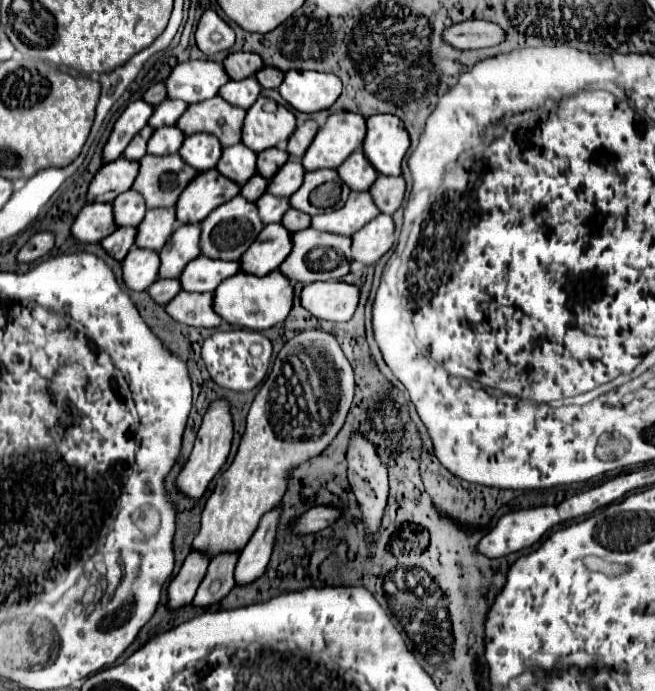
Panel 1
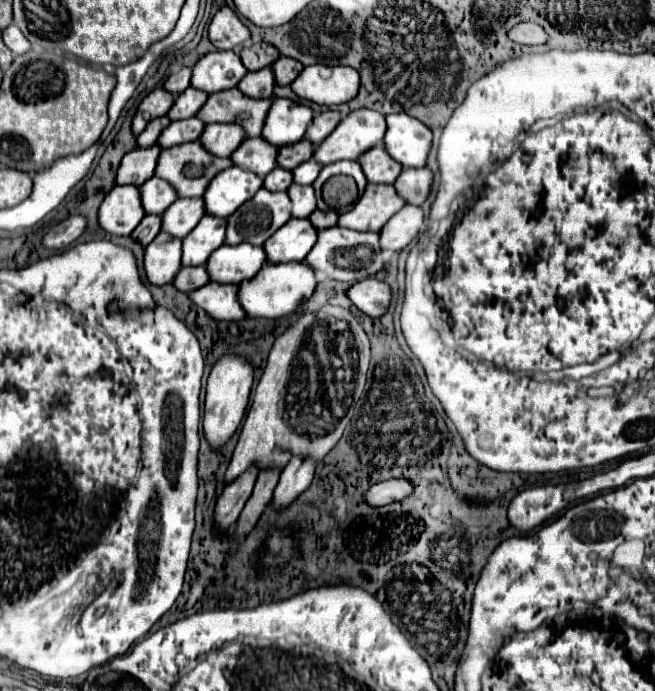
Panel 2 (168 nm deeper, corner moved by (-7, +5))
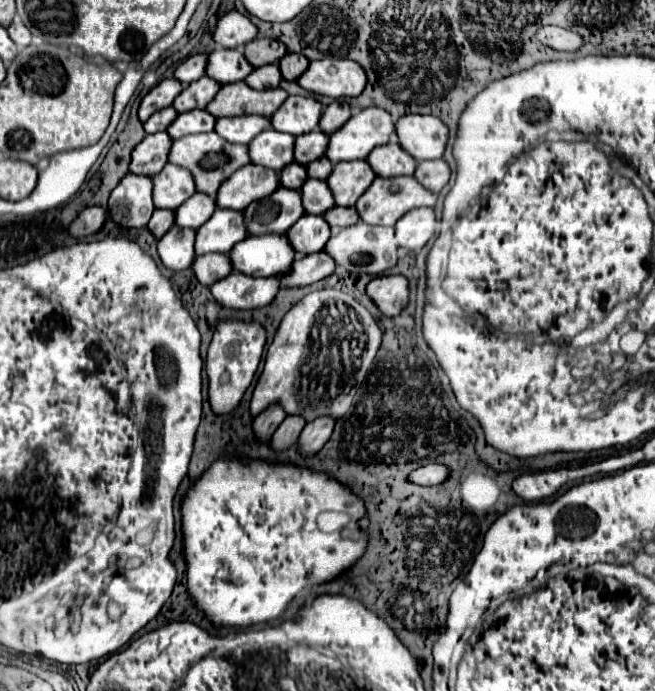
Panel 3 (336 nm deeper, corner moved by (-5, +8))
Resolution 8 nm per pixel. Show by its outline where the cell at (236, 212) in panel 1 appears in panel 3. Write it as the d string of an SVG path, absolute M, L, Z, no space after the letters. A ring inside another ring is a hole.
M279 188L273 196L245 208L245 222L251 236L259 236L263 232L287 232L303 214L301 192Z

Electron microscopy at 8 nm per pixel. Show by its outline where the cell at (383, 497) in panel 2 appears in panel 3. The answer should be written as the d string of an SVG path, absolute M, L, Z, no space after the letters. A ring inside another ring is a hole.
M427 464L423 468L419 468L417 472L411 474L411 482L417 482L417 484L441 484L449 478L451 470L449 466L443 466L443 464Z

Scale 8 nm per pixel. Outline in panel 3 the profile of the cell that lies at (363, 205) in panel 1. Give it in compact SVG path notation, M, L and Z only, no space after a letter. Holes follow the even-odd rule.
M377 176L377 180L373 180L373 184L367 188L367 192L361 196L361 200L357 200L355 208L357 208L357 212L361 212L361 222L365 222L365 224L395 226L395 222L401 216L405 216L407 212L421 208L421 206L435 208L435 202L437 202L437 194L423 188L423 184L419 184L415 176L393 176L393 178Z

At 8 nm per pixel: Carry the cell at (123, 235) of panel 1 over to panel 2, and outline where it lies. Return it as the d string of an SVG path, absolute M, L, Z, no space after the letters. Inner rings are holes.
M145 215L145 219L133 229L131 237L133 237L141 247L147 247L147 245L155 239L155 235L159 233L159 223L161 223L159 215Z

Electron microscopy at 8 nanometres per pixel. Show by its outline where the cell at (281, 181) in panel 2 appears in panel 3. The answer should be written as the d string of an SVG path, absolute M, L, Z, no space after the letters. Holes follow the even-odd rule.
M293 162L285 170L281 170L279 176L281 176L281 186L285 186L285 188L301 188L303 182L307 180L307 168Z

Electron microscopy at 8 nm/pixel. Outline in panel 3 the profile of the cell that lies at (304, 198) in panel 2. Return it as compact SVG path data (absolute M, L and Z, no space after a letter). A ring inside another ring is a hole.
M307 178L301 192L303 192L303 204L307 214L323 214L335 206L333 192L325 180Z

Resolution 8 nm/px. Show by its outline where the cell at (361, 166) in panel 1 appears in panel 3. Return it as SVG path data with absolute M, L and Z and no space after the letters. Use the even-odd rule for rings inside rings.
M389 142L381 148L375 148L369 154L369 164L377 170L377 176L401 176L413 174L417 168L417 160L413 160L399 142Z

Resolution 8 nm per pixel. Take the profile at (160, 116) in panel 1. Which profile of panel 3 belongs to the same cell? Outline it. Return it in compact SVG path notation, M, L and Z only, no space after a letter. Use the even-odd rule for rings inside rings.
M203 76L201 80L185 86L185 90L175 98L173 108L177 108L177 112L189 112L193 108L205 108L215 98L219 88L221 88L221 84L217 80Z

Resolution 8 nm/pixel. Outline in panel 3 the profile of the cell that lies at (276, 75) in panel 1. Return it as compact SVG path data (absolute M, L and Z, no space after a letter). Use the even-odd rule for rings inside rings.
M285 54L279 60L279 68L285 80L297 80L307 70L307 66L309 66L309 60L301 54Z

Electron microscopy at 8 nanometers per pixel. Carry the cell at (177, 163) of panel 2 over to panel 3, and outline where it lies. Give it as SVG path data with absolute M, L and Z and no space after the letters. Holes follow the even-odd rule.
M213 131L209 134L193 134L193 136L183 136L179 140L173 140L169 162L181 164L183 168L189 168L189 172L193 172L193 178L197 180L197 192L203 192L203 194L209 194L215 198L219 186L235 170L249 164L251 158L249 158L249 146L247 144L231 144Z

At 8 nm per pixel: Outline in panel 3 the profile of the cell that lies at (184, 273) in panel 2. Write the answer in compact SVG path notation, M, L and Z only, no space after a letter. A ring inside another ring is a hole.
M213 252L213 254L197 256L191 268L193 268L193 272L195 272L195 276L197 276L197 280L201 284L211 286L217 280L229 276L231 270L233 270L233 264L231 264L229 254L217 254L217 252Z

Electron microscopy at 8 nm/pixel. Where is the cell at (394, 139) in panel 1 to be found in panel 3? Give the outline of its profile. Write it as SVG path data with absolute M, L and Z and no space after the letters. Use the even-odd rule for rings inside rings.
M403 116L397 120L399 144L415 160L443 158L449 128L437 116Z

